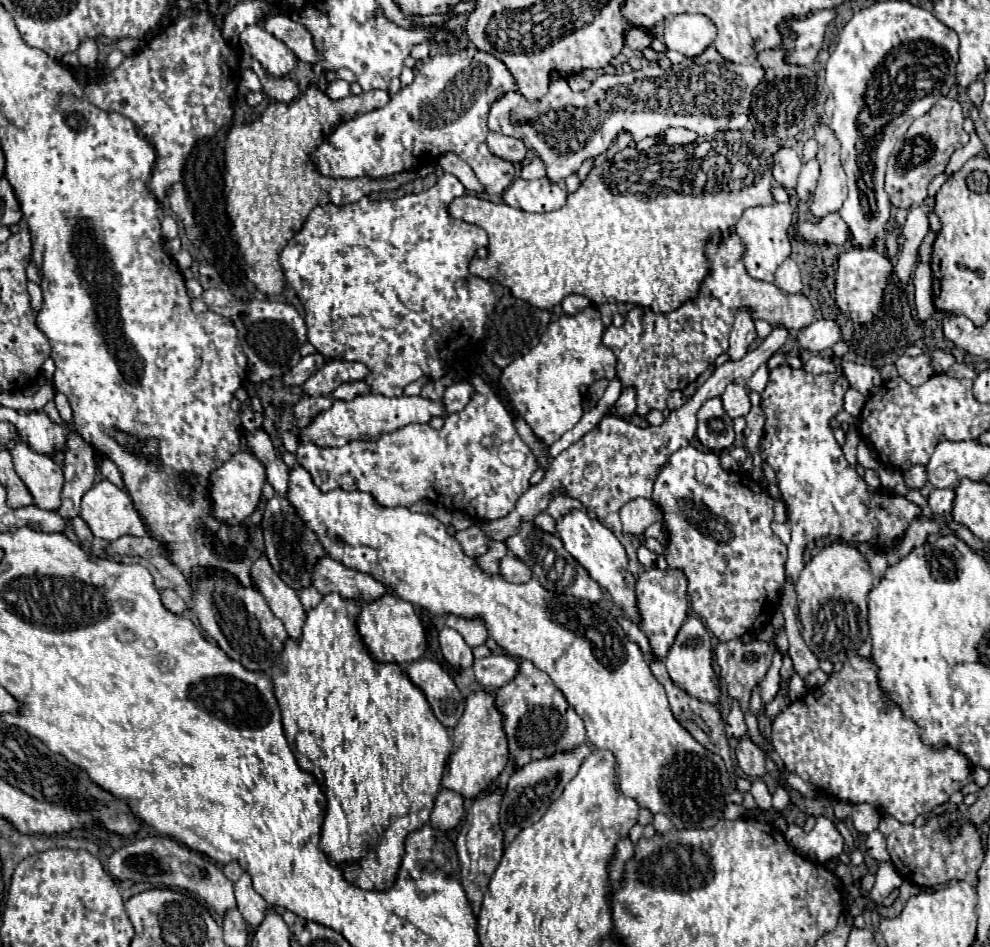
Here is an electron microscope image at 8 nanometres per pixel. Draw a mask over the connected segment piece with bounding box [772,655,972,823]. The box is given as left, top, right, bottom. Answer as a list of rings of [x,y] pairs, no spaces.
[[[852,655],[840,669],[840,673],[832,673],[828,677],[828,681],[822,686],[819,686],[818,693],[814,690],[808,691],[802,699],[796,701],[796,703],[790,703],[774,721],[772,721],[772,747],[774,751],[780,755],[780,759],[784,761],[786,769],[796,773],[798,777],[802,777],[804,781],[816,785],[818,789],[826,791],[828,795],[836,797],[836,799],[848,799],[850,803],[870,803],[872,807],[876,807],[880,813],[888,813],[892,817],[896,817],[900,823],[912,823],[916,819],[916,815],[926,815],[928,811],[932,811],[936,805],[942,805],[950,799],[950,795],[954,791],[960,791],[964,787],[964,783],[968,785],[972,781],[972,765],[968,761],[968,757],[964,757],[960,751],[952,749],[950,745],[942,745],[942,747],[928,747],[926,743],[922,743],[920,739],[920,727],[904,717],[902,709],[898,705],[892,705],[892,699],[880,689],[880,681],[878,681],[878,669],[876,669],[876,663],[870,659],[870,657],[862,657],[862,655]]]

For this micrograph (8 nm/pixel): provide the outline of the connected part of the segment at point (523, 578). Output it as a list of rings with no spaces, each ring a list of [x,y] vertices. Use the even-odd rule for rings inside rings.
[[[506,555],[500,561],[500,573],[506,581],[512,581],[512,583],[528,583],[532,577],[532,571],[512,555]]]

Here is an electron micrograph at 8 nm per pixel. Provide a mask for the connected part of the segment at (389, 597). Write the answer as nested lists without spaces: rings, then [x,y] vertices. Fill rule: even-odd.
[[[386,593],[380,599],[362,605],[362,613],[358,617],[358,631],[372,657],[380,663],[406,665],[418,661],[426,651],[426,633],[414,607],[392,593]]]

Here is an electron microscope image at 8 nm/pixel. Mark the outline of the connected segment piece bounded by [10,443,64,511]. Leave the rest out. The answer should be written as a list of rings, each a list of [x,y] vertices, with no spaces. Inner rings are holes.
[[[16,443],[10,449],[18,477],[30,489],[34,503],[40,509],[56,511],[60,507],[60,491],[64,485],[62,467],[48,455],[34,453],[26,443]]]

